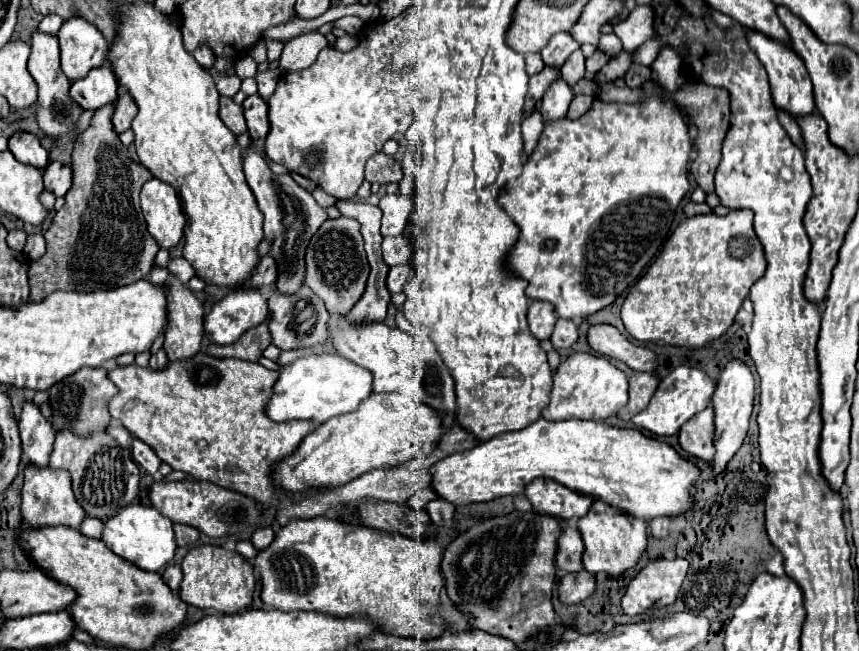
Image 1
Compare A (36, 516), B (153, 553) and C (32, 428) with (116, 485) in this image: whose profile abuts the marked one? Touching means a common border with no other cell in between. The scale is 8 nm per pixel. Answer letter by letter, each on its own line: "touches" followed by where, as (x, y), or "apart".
A: touches (71, 487)
B: touches (118, 511)
C: touches (51, 450)

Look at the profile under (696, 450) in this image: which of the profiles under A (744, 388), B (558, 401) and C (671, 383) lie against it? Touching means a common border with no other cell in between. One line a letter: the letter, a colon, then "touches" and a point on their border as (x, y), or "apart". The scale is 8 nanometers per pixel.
A: touches (714, 431)
B: apart
C: touches (691, 417)

